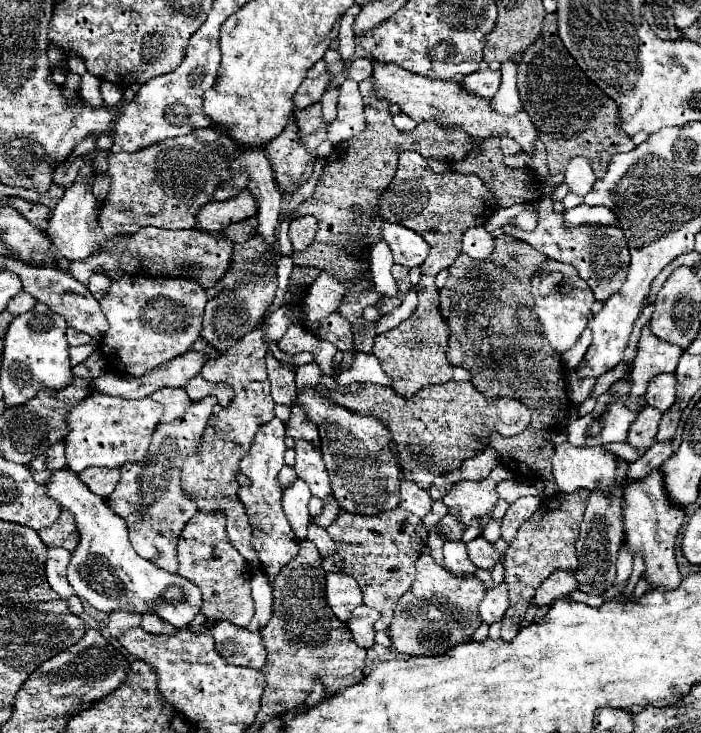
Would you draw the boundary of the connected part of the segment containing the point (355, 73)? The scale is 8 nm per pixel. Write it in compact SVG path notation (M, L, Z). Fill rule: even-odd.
M357 58L349 64L347 78L355 80L355 82L363 82L365 78L371 76L371 70L373 70L373 62L369 58Z

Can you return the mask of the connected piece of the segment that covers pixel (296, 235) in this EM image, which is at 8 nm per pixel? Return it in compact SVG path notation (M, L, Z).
M301 216L299 220L291 220L289 238L291 238L293 250L305 250L311 244L311 240L315 238L317 228L319 228L319 224L317 224L315 216Z

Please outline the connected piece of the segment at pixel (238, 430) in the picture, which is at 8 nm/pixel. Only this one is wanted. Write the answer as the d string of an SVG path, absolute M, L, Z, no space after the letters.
M277 308L267 314L263 324L251 334L245 334L231 350L223 352L219 358L209 360L201 368L201 376L207 382L223 382L233 388L233 400L221 408L219 414L213 414L207 422L207 428L203 430L201 446L195 454L189 454L181 466L181 486L189 498L197 500L199 512L223 512L227 518L227 538L229 542L239 550L239 554L245 558L245 562L255 570L257 568L257 554L251 548L251 524L245 516L243 504L237 498L239 484L235 480L235 474L239 470L241 458L251 448L253 436L257 428L265 422L269 422L273 414L273 398L269 392L269 380L267 380L267 368L265 368L265 356L269 352L269 344L279 340L287 326L291 322L299 322L299 308Z

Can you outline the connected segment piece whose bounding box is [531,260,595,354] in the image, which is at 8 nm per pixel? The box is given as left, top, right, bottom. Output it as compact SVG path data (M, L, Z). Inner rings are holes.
M547 260L547 264L545 264L543 270L545 272L561 272L563 278L569 284L569 290L567 292L559 292L559 294L553 294L553 296L545 296L543 298L539 294L539 278L535 276L531 280L531 292L535 296L535 310L537 310L539 320L543 324L543 334L549 340L549 344L555 350L559 350L559 354L561 354L561 352L569 350L571 346L575 346L575 342L579 340L581 332L585 330L585 326L587 326L587 314L591 312L591 306L595 302L595 296L591 294L591 288L585 284L585 280L581 280L577 276L577 270L573 266L561 264L561 262L555 262L555 260Z

